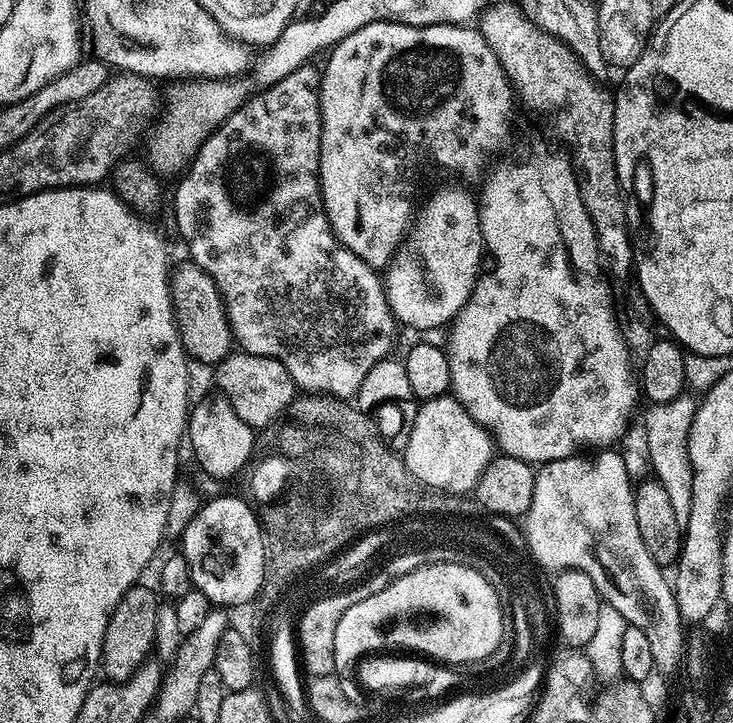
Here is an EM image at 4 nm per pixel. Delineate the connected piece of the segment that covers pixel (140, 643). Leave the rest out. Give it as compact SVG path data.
M140 584L122 594L122 602L118 602L118 606L114 606L114 614L110 614L102 642L99 671L105 681L114 684L124 683L153 655L152 643L160 606L161 601L157 593L146 590Z

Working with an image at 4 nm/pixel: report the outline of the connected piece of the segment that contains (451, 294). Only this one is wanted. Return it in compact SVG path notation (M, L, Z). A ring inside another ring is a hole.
M444 190L434 195L421 214L419 211L410 237L393 256L392 263L386 269L386 291L390 310L403 327L405 324L406 327L414 330L451 325L462 310L462 306L466 306L477 280L482 275L480 263L483 260L486 260L486 249L477 201L473 197L471 200L458 190Z

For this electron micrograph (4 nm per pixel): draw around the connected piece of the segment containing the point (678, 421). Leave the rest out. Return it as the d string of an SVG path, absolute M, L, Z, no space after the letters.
M685 394L670 402L652 404L649 412L642 417L649 445L649 467L655 479L665 487L672 503L674 518L682 530L690 520L690 501L693 497L693 468L690 466L688 439L697 401L691 400L690 396Z

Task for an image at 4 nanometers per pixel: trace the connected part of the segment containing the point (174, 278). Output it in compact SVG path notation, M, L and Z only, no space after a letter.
M185 262L180 269L170 276L172 308L176 311L176 329L180 331L182 346L193 361L215 366L221 364L234 351L232 326L224 309L224 299L220 296L218 286L206 270L197 264Z

